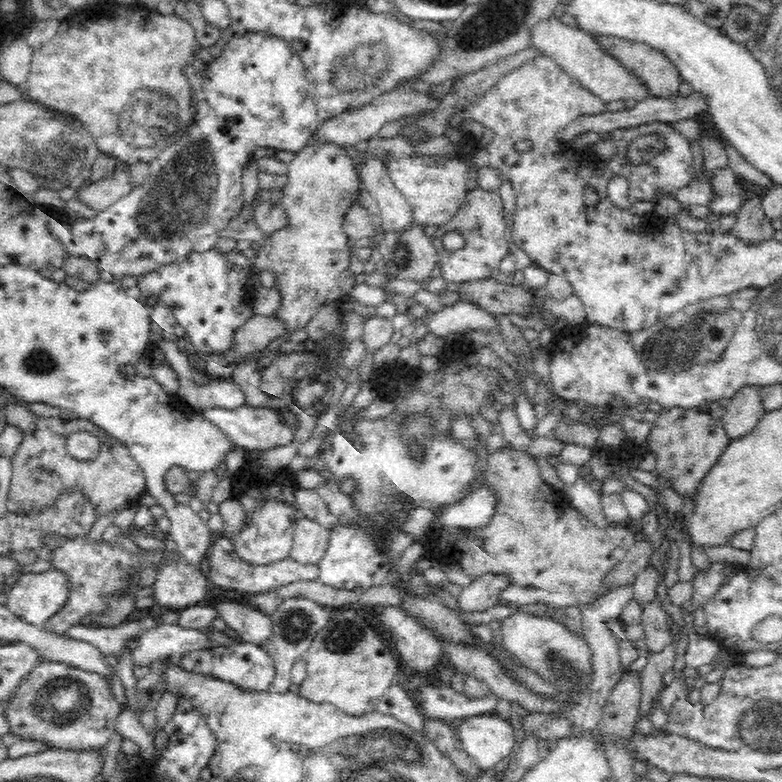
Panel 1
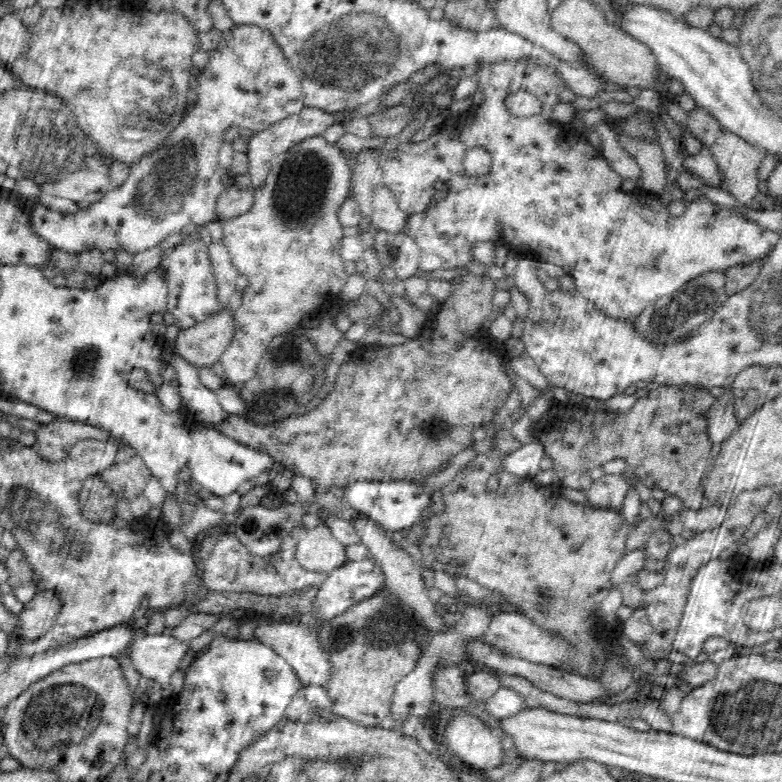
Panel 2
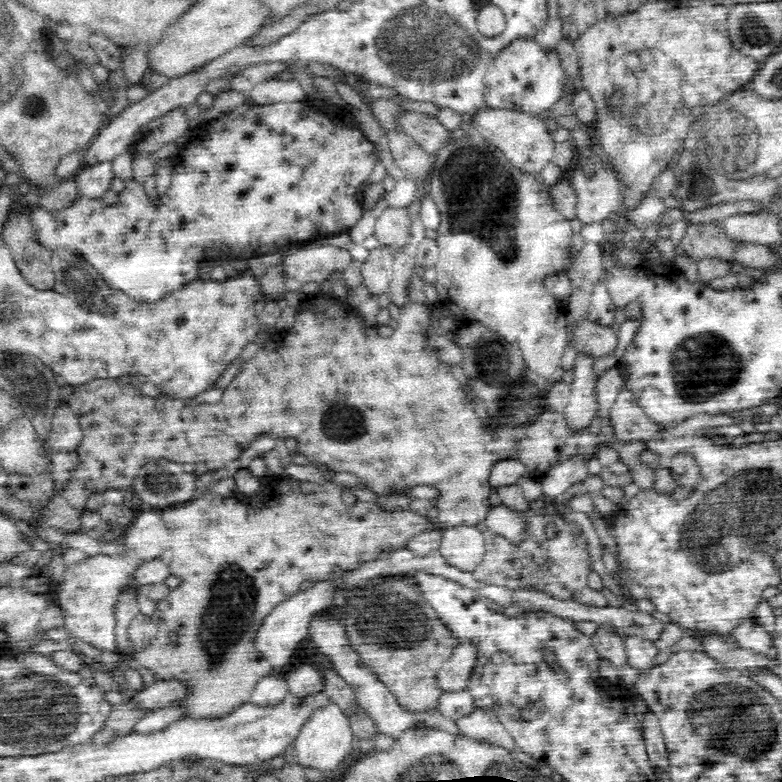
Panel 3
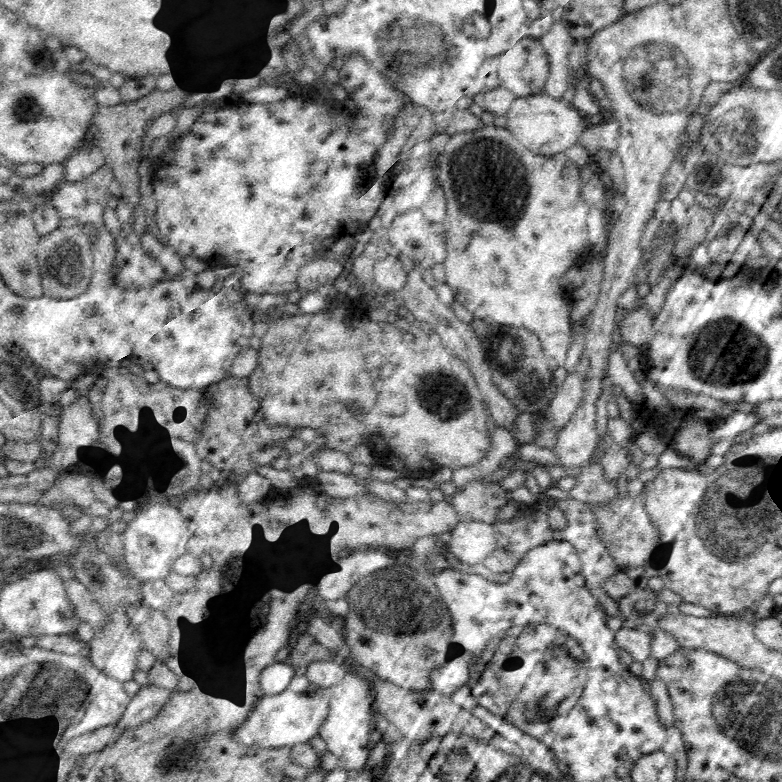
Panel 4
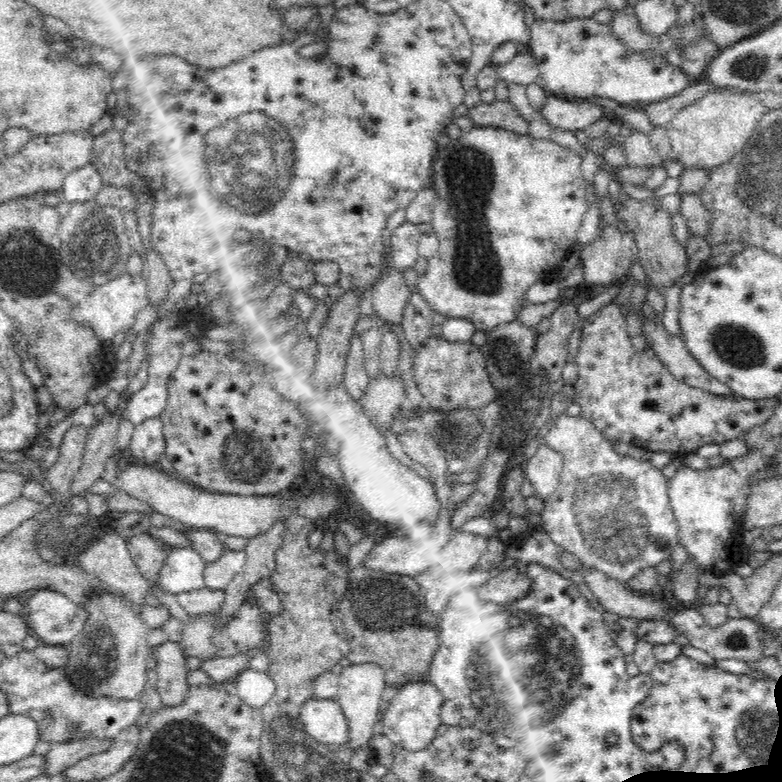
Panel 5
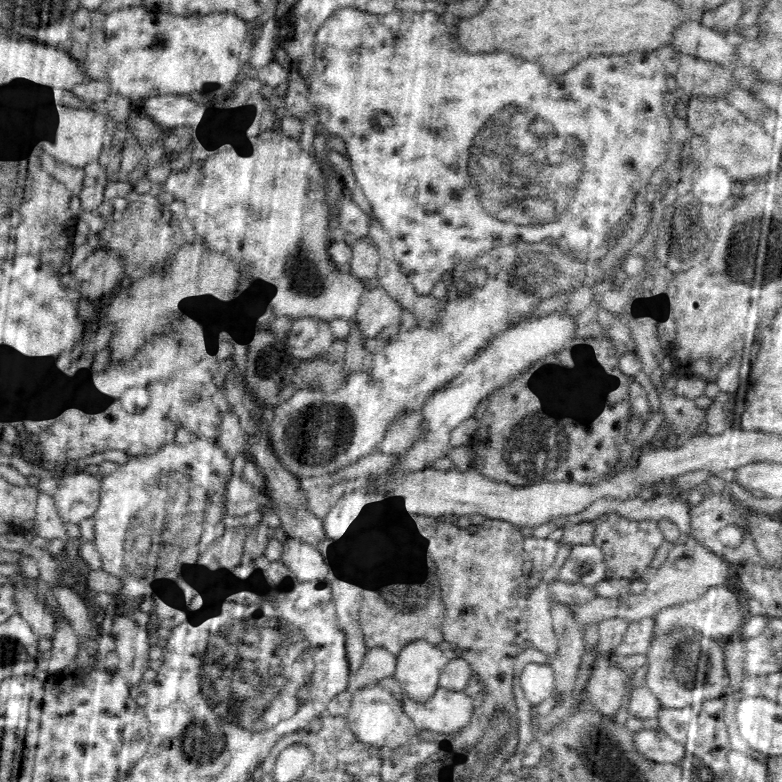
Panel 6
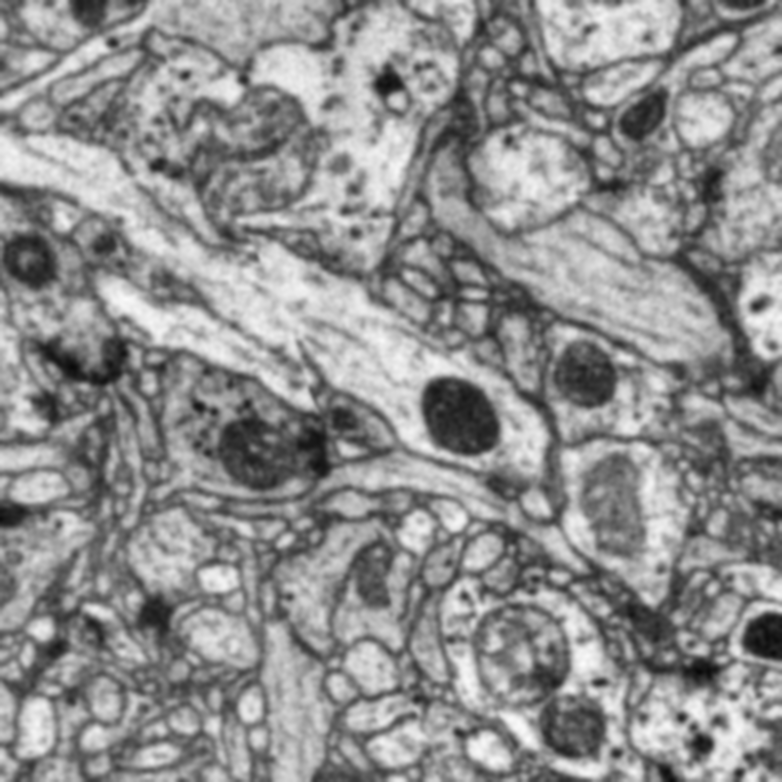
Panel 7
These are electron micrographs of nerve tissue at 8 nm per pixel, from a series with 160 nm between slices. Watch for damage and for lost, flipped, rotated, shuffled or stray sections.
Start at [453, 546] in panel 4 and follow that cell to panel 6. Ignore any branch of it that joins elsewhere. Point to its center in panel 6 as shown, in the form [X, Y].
[307, 564]

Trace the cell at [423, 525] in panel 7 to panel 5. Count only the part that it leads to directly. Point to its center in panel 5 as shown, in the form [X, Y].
[394, 555]

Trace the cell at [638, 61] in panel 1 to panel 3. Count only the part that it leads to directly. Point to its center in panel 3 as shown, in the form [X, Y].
[219, 21]

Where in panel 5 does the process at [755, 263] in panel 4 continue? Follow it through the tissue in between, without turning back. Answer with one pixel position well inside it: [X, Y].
[699, 219]

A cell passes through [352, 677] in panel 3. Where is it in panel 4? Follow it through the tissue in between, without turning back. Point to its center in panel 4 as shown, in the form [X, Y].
[420, 716]

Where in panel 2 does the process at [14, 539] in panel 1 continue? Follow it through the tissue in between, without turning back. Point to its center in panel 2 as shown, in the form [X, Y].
[96, 503]

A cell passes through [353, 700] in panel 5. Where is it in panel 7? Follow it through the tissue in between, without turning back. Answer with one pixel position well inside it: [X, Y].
[368, 664]

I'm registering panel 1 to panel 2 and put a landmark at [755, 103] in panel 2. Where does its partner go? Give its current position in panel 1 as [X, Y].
[767, 112]

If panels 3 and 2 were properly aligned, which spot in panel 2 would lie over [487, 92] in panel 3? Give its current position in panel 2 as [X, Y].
[294, 92]

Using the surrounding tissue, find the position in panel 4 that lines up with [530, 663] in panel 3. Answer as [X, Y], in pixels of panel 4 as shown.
[541, 655]

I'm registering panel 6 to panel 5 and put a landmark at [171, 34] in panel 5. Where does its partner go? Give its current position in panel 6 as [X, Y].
[606, 41]

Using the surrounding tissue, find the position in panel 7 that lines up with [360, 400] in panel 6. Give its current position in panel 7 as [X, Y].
[416, 386]

